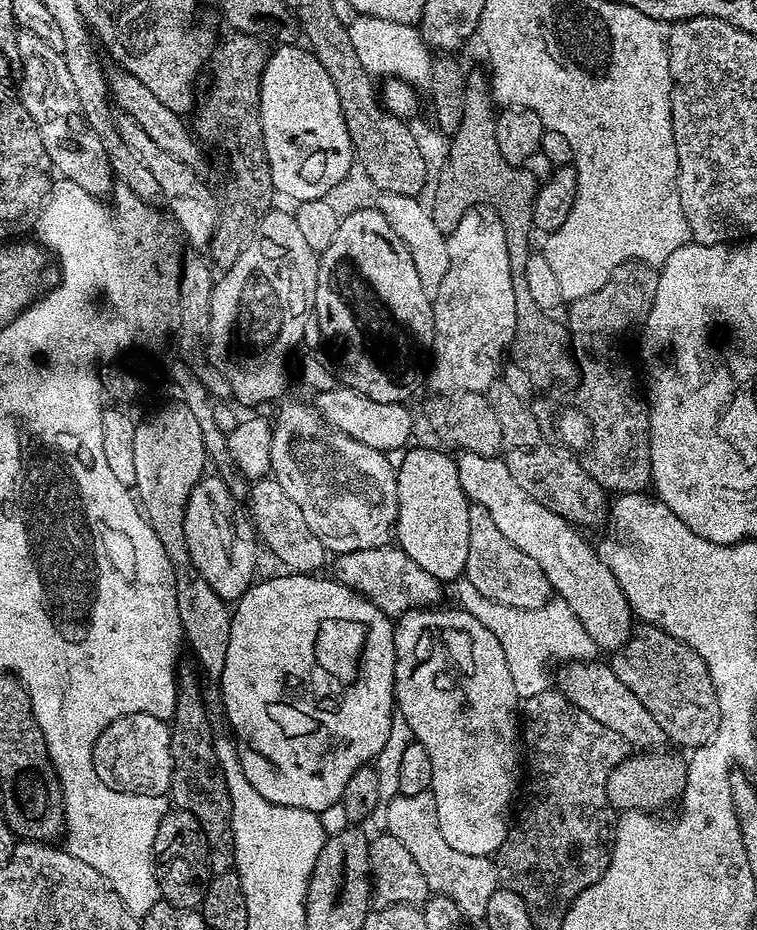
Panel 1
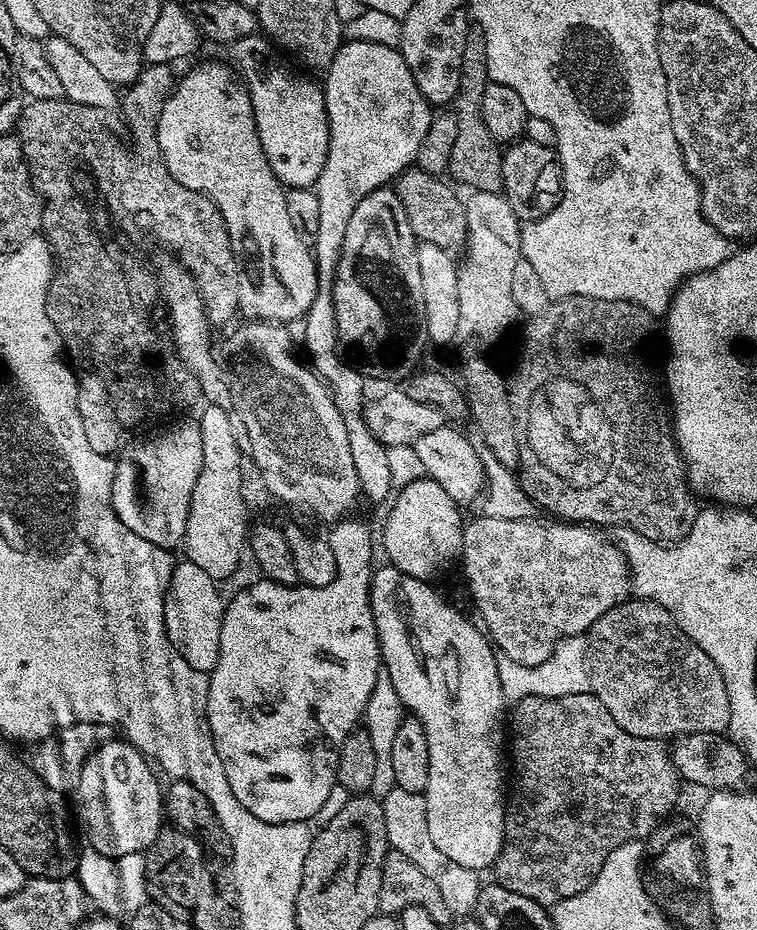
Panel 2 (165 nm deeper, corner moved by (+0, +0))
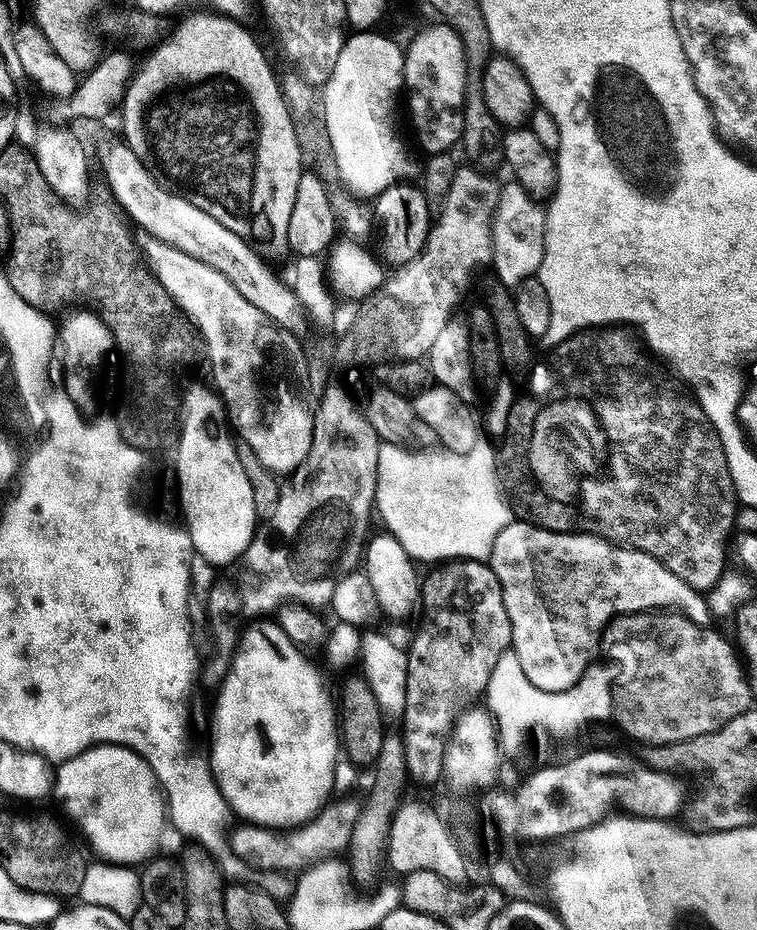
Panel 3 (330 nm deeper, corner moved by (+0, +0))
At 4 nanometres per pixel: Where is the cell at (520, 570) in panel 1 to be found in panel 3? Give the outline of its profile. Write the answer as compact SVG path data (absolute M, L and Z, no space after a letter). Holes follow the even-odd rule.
M523 518L511 522L505 523L492 537L486 563L496 576L508 615L506 628L510 633L511 655L522 674L534 686L564 688L579 677L581 669L590 660L587 648L594 644L594 636L584 632L584 619L595 604L616 603L617 613L629 613L648 609L675 609L682 606L680 604L694 604L699 598L701 601L699 591L636 546L613 543L591 532L555 532Z

